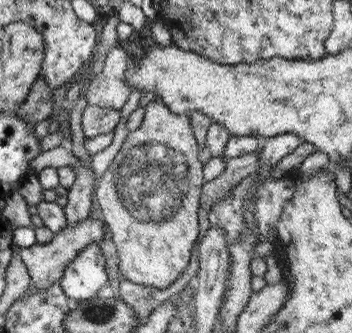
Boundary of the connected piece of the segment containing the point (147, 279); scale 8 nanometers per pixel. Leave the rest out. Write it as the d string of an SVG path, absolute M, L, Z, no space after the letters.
M162 101L146 103L144 119L138 129L130 131L110 163L108 171L96 183L96 201L102 209L102 223L110 229L110 241L118 257L118 273L124 281L154 289L170 287L188 269L194 241L198 239L198 191L202 185L196 141L192 137L190 115L172 113Z

